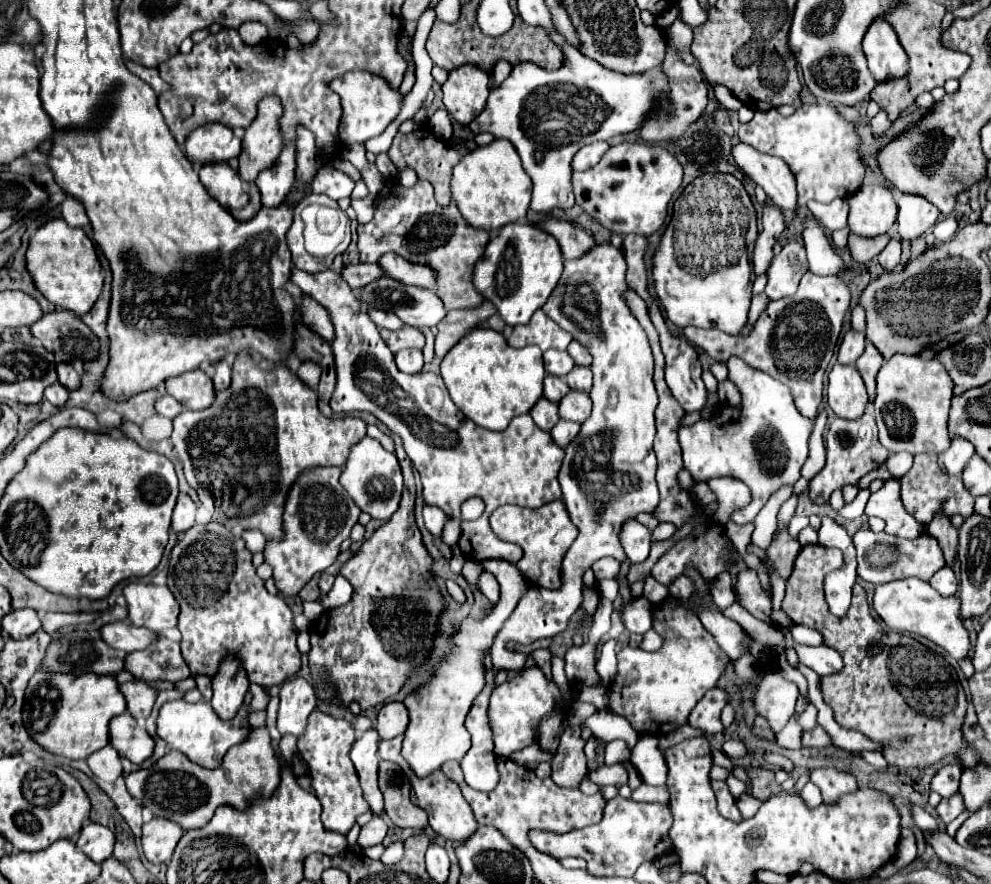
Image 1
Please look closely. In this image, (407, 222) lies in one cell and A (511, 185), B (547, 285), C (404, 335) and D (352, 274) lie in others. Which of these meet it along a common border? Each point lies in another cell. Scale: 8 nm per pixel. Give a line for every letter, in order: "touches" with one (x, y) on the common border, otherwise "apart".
A: touches (465, 220)
B: touches (473, 271)
C: apart
D: touches (369, 262)

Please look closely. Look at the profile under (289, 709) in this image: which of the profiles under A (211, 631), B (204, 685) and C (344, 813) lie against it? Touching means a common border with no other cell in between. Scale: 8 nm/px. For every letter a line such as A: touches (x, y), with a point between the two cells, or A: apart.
A: touches (288, 679)
B: apart
C: touches (306, 723)

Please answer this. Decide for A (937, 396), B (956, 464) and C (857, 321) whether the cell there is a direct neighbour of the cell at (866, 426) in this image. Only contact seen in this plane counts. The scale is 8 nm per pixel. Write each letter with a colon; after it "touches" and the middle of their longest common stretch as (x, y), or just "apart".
A: touches (877, 432)
B: apart
C: apart

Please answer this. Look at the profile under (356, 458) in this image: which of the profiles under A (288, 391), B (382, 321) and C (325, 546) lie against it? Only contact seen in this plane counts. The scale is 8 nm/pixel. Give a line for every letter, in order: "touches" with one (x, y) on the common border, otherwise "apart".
A: touches (351, 448)
B: apart
C: touches (347, 492)

